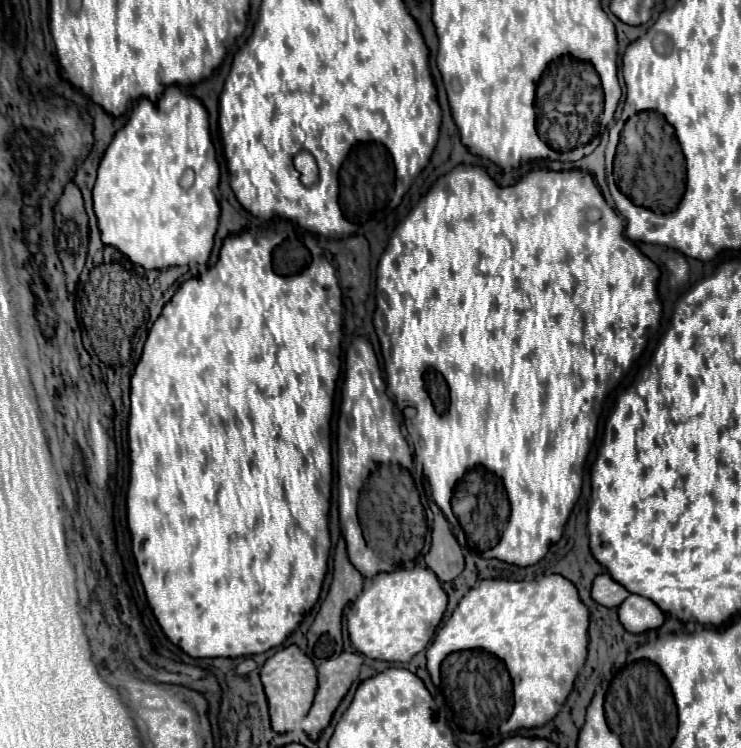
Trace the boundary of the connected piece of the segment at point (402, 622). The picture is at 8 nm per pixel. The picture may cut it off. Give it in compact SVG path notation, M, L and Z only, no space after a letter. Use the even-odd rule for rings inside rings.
M423 563L411 568L399 567L393 572L381 572L366 580L361 596L347 614L351 644L367 658L409 662L433 638L445 608L447 594L435 572Z

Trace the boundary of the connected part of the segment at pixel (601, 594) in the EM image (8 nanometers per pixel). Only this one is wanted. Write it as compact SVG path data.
M607 572L605 574L599 574L593 582L593 590L591 590L591 596L595 602L607 606L607 608L613 608L613 606L619 606L627 596L629 596L629 590L623 588L621 584L617 584Z

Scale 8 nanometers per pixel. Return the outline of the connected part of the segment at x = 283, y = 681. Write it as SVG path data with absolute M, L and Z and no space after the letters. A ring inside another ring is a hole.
M291 644L287 648L281 648L277 654L273 654L261 668L261 682L267 694L269 702L269 714L271 714L271 726L275 732L289 732L299 728L303 716L309 712L315 692L317 692L317 670L313 660L305 652L299 650L299 646Z

